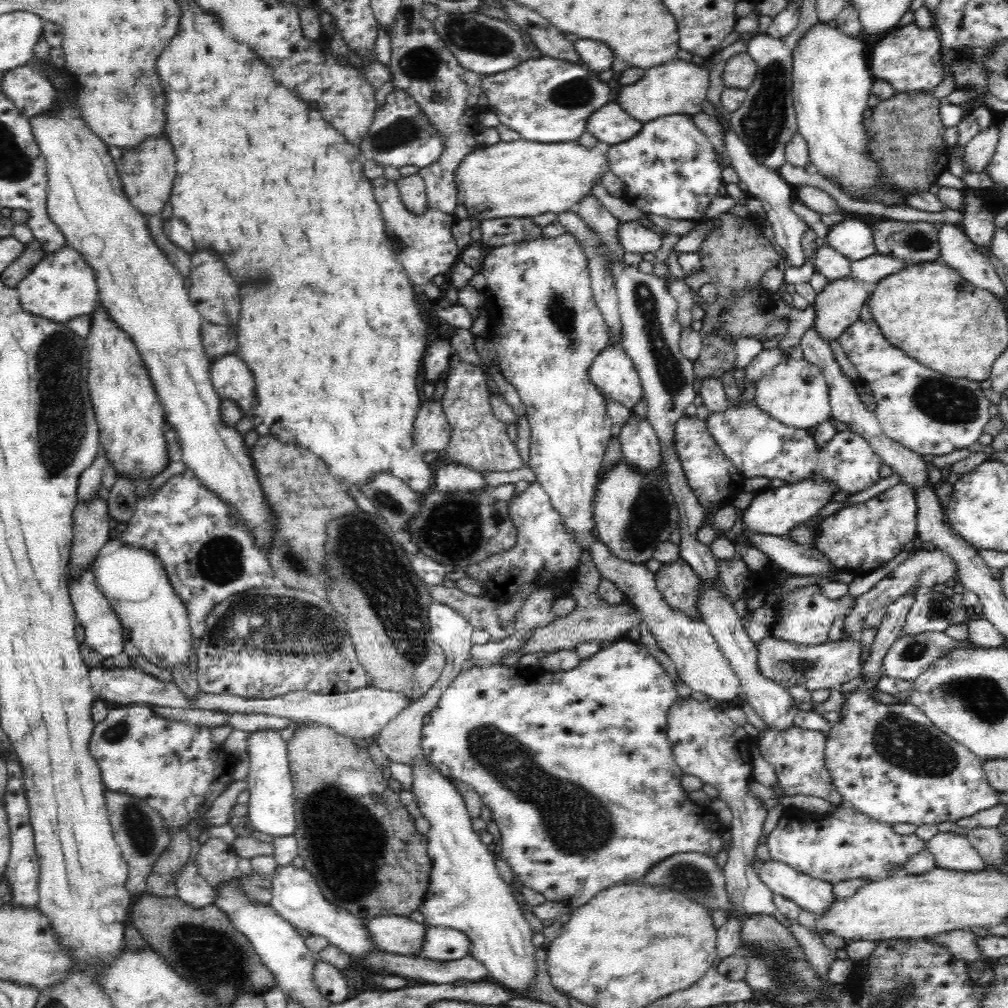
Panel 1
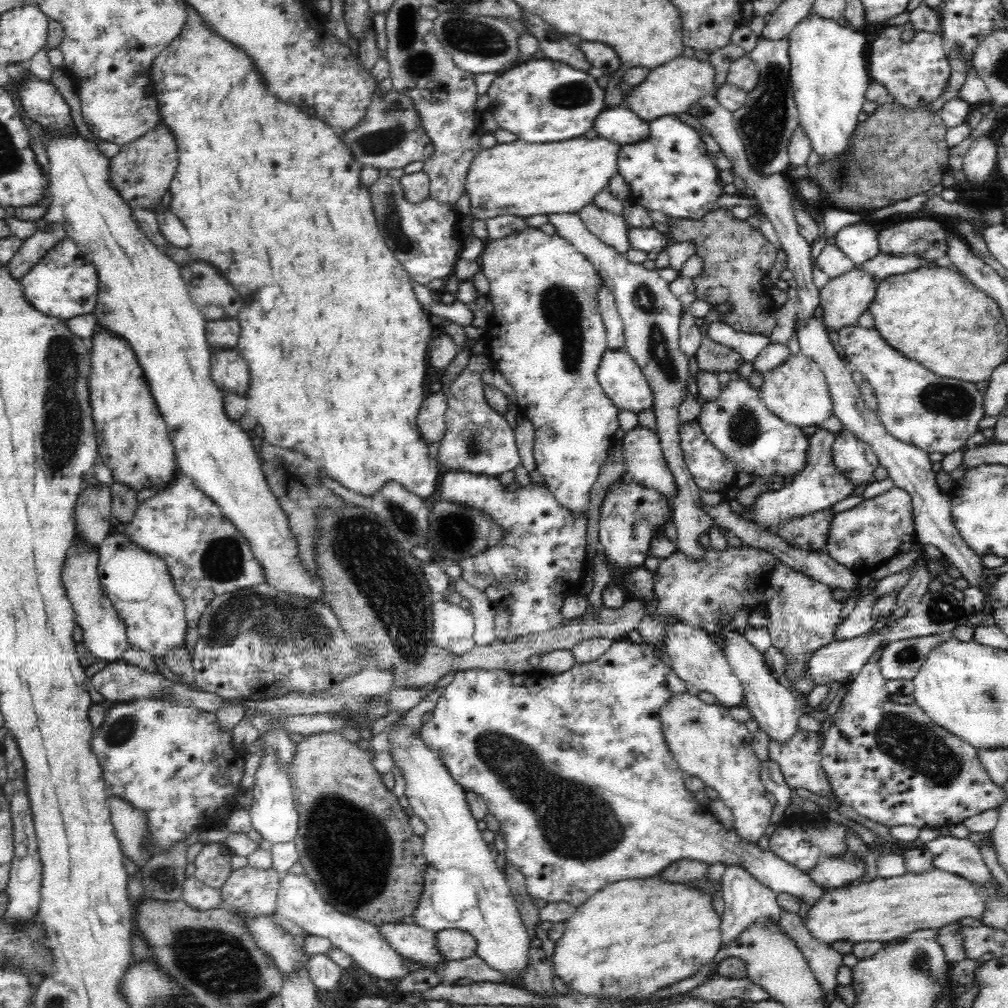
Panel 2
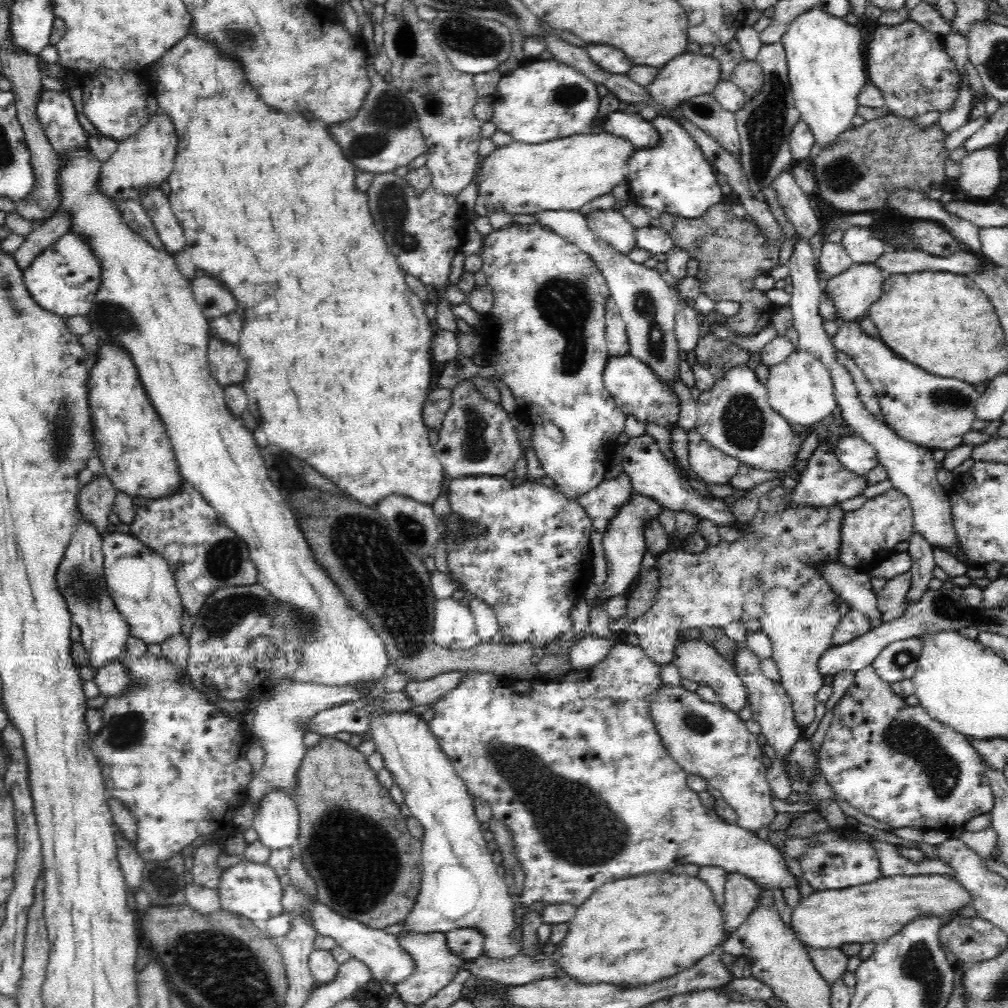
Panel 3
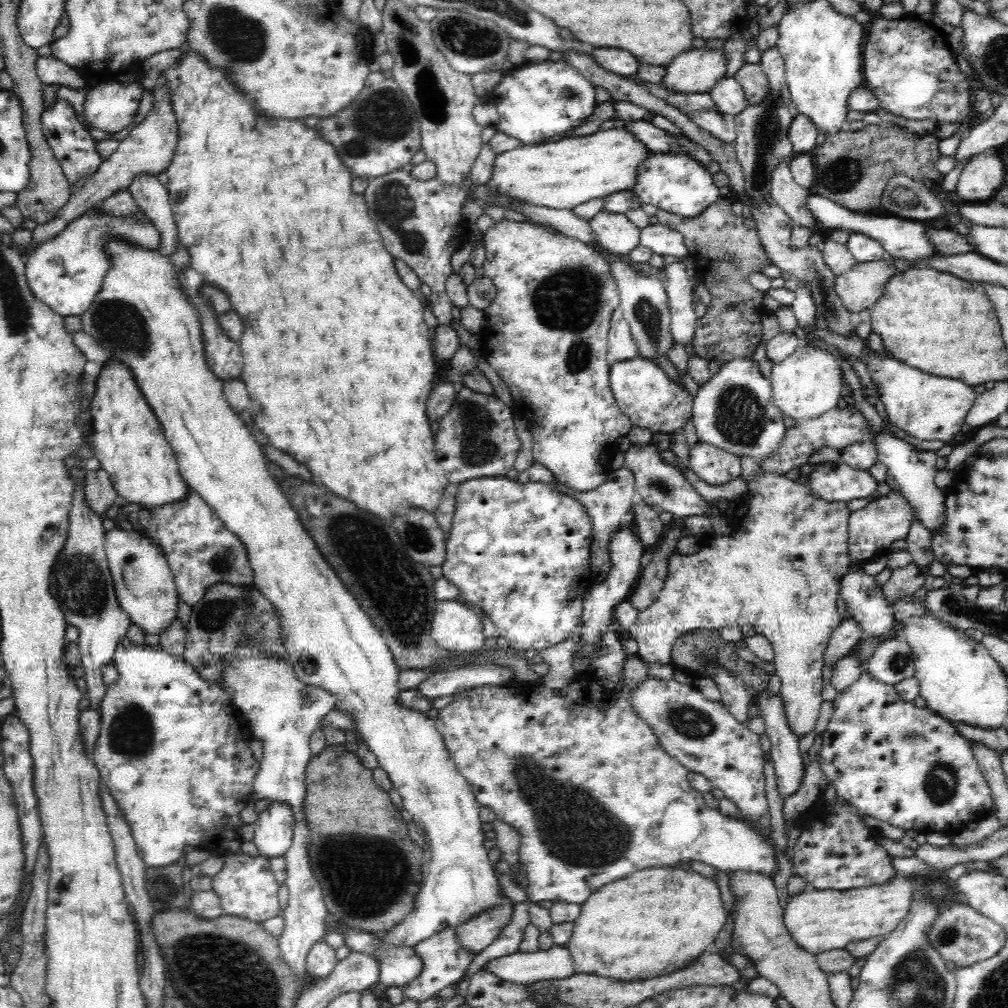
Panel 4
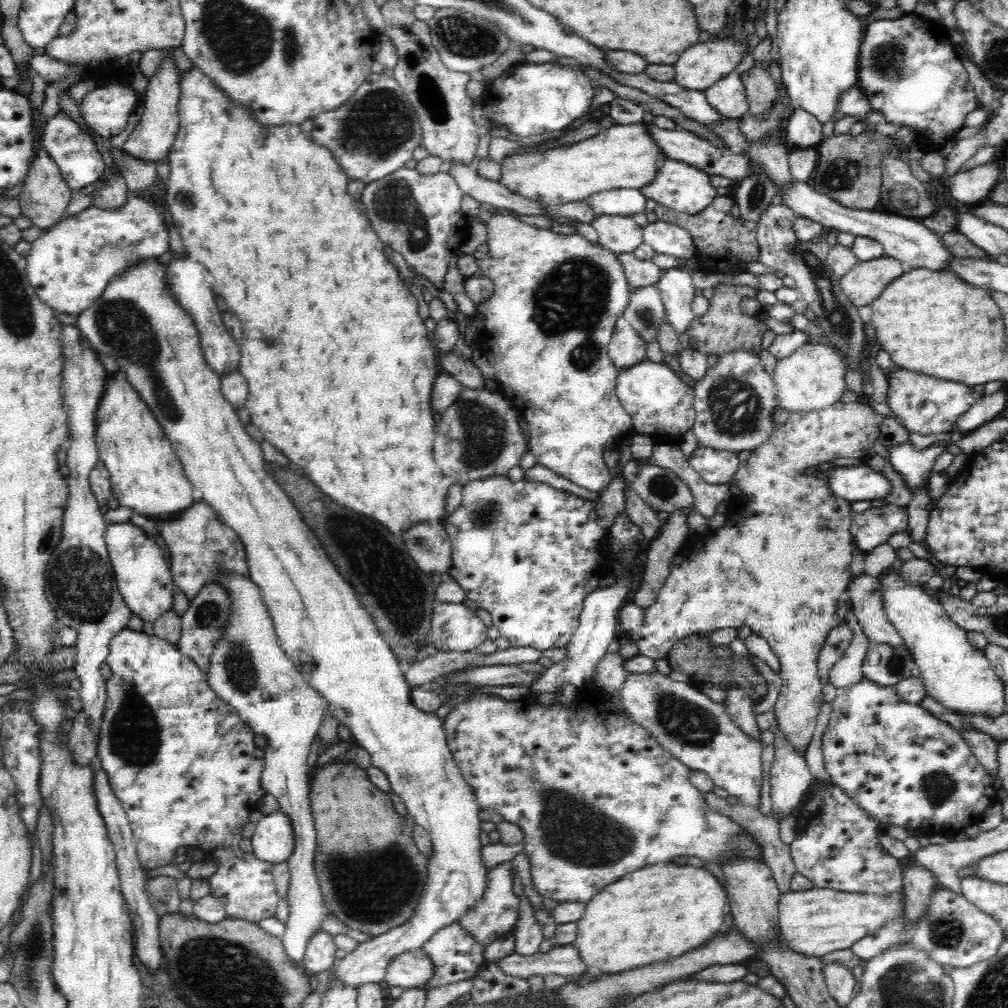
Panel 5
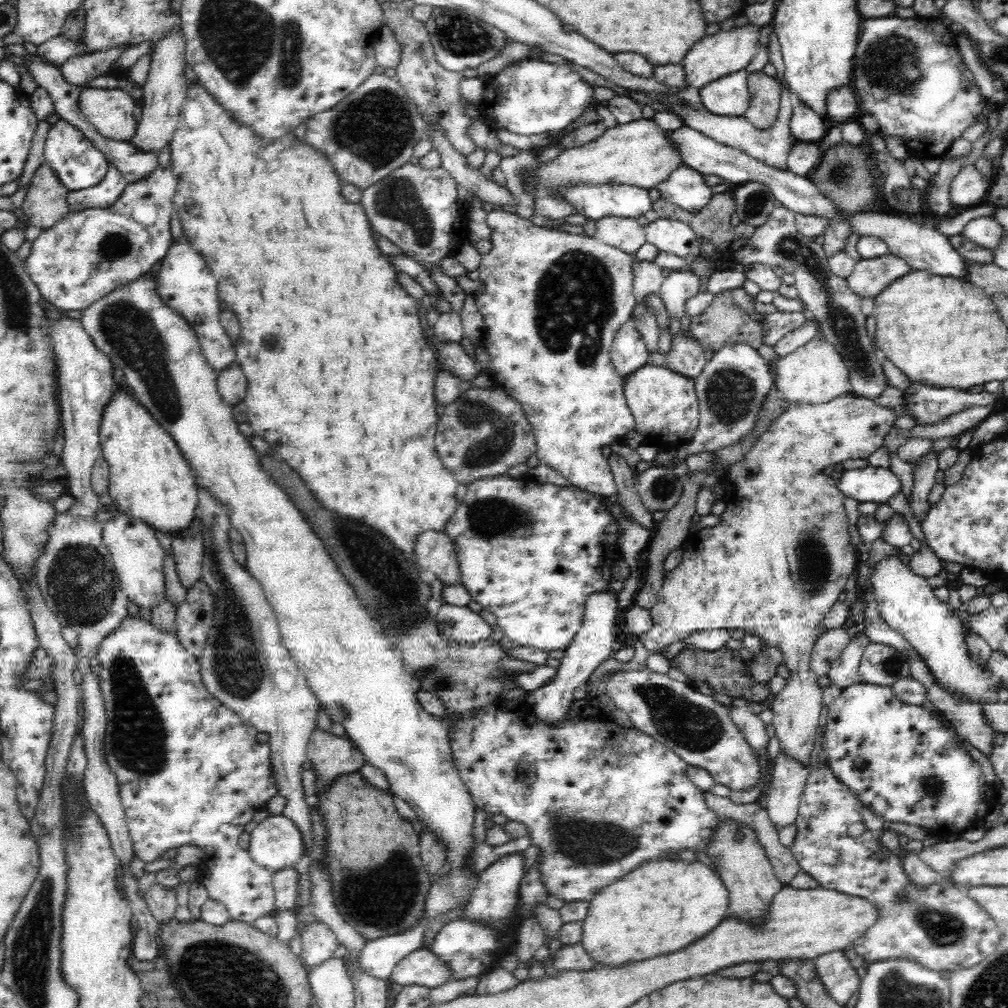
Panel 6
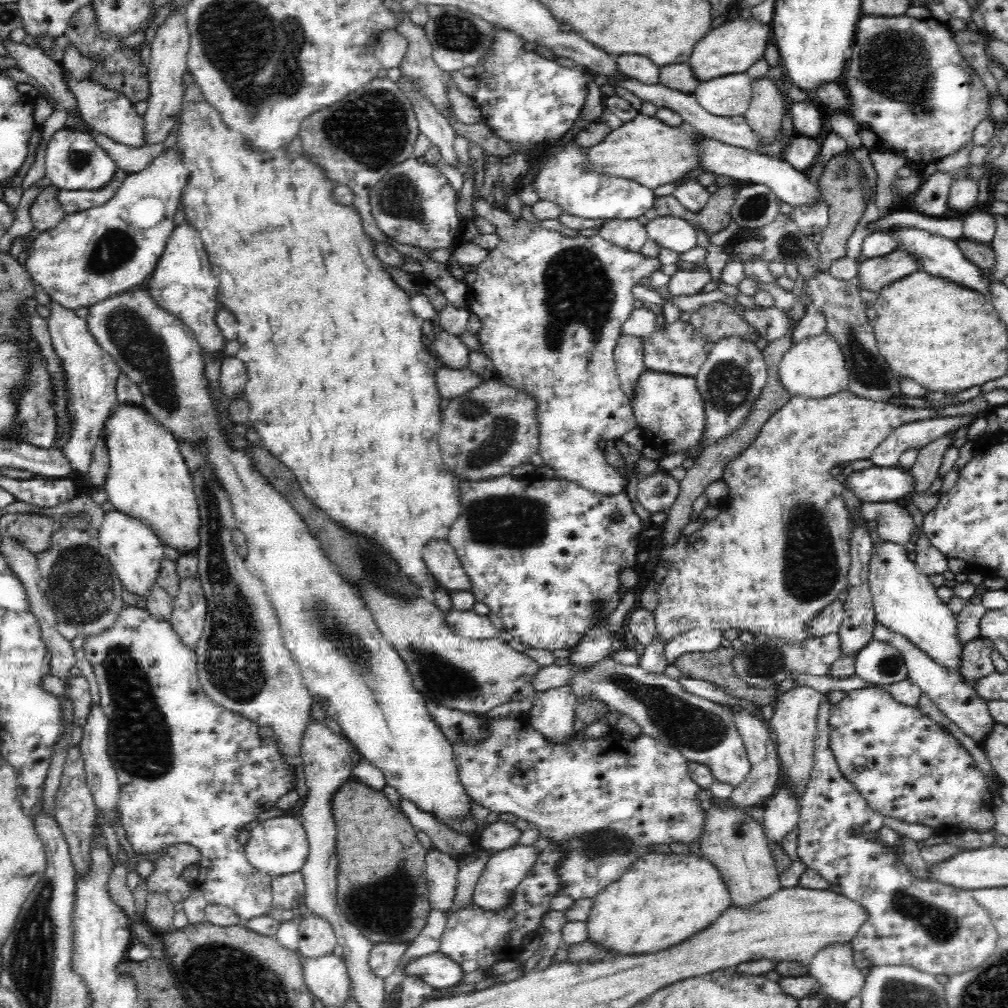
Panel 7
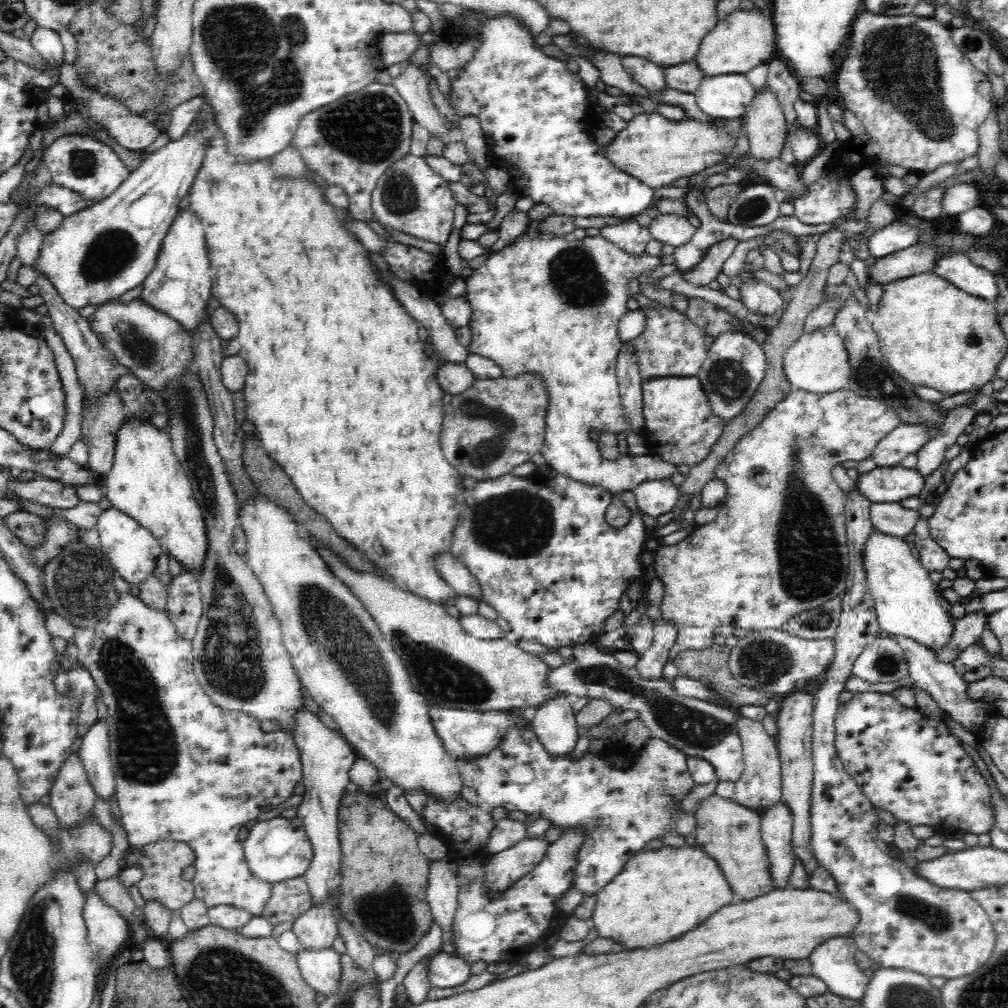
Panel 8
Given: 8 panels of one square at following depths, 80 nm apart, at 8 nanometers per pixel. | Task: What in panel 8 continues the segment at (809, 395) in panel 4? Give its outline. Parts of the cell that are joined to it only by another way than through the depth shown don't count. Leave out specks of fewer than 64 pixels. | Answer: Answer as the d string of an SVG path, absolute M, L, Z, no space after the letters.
M835 328L805 332L789 347L783 357L783 372L794 390L810 391L811 394L831 394L847 388L851 367L843 340Z

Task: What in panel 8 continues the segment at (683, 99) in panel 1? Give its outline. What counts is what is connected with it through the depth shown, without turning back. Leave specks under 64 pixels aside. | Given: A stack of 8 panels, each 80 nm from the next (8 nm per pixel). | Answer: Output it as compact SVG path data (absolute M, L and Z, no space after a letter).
M756 8L752 10L736 9L726 17L726 20L718 21L716 26L700 42L699 52L696 53L694 61L698 63L704 77L715 77L723 74L746 74L755 66L768 62L775 50L775 26L772 19L766 19Z

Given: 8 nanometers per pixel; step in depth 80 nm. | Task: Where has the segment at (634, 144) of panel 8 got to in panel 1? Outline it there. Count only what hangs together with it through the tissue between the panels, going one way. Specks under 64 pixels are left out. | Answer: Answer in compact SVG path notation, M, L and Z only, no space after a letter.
M522 138L479 145L456 168L456 202L465 206L470 218L480 221L576 211L576 204L591 192L594 180L600 180L600 174L608 170L606 148L608 144L603 142L594 149L585 149L578 142L544 144Z

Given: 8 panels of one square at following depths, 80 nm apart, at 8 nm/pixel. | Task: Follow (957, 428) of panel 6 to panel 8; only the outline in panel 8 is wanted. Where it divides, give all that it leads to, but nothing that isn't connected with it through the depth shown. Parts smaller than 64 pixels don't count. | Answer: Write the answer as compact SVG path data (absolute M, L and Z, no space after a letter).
M900 424L875 446L871 458L876 467L897 466L908 454L917 454L932 437L924 424Z

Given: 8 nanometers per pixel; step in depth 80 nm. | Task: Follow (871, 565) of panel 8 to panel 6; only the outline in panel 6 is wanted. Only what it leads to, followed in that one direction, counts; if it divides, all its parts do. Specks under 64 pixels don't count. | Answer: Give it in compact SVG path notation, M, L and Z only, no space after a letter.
M890 558L876 563L869 576L873 598L876 599L877 610L880 616L888 623L888 626L900 633L906 642L914 648L922 663L928 666L934 679L938 681L942 691L948 691L950 695L956 695L958 699L964 699L966 703L997 703L999 701L1000 681L995 674L987 667L986 663L976 662L968 652L965 628L952 611L948 610L947 604L940 602L934 595L933 588L928 585L925 578L920 577L906 564L900 562L900 558Z

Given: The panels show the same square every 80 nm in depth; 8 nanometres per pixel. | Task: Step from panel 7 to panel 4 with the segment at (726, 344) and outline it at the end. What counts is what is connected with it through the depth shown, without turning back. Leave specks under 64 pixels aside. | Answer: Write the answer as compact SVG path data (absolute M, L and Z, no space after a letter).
M732 359L711 376L693 398L692 416L697 440L755 461L769 459L787 430L782 412L773 404L769 380L762 378L759 366L751 359Z

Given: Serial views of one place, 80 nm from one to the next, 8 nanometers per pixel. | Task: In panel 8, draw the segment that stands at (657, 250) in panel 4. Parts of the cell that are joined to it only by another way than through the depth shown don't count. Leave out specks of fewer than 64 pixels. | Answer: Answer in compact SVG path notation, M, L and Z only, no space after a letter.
M661 214L653 218L648 226L652 239L674 248L692 240L694 228L684 216Z

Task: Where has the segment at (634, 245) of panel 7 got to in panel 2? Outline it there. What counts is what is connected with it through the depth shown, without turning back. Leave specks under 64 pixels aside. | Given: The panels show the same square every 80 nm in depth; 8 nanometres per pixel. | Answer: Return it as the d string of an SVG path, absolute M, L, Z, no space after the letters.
M593 200L576 213L588 231L602 243L620 254L629 249L628 235L626 235L627 222L622 216L598 208Z

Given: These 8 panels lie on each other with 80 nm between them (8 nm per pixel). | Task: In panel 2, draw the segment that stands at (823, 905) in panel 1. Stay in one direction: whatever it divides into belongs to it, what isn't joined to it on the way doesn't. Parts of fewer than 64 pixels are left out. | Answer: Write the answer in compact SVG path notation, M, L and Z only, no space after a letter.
M630 640L613 641L610 648L602 656L598 656L596 660L586 662L586 664L576 663L570 670L562 674L548 675L535 671L518 675L506 670L480 668L460 670L457 671L448 688L440 695L432 711L431 722L425 724L421 730L423 741L427 743L430 750L438 755L440 761L447 767L448 773L458 784L461 784L465 790L472 790L472 792L480 794L488 807L488 812L500 822L500 831L504 837L504 843L506 843L506 850L503 851L506 864L510 863L522 873L530 897L542 898L548 903L567 902L572 906L579 907L606 885L622 880L650 878L674 862L691 860L704 862L708 865L722 862L726 867L740 866L763 886L772 889L776 895L790 894L795 896L800 903L804 902L812 906L821 898L828 887L816 885L816 882L813 882L808 874L797 870L781 859L779 855L771 851L763 852L759 846L744 842L733 829L726 830L711 815L708 808L704 808L696 802L693 792L684 786L684 772L674 760L671 750L666 744L661 729L661 720L658 716L658 711L673 695L668 687L666 675L666 667L658 657L654 656L648 645L643 642L634 643Z

